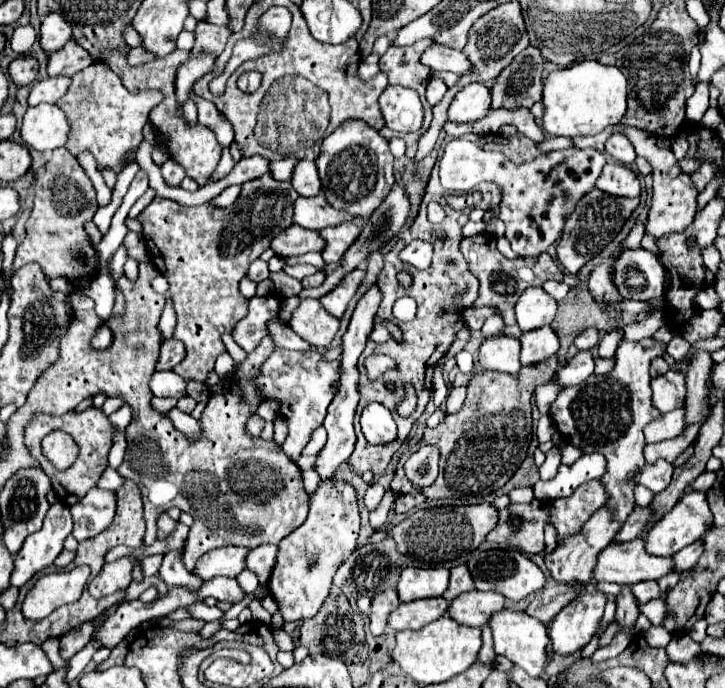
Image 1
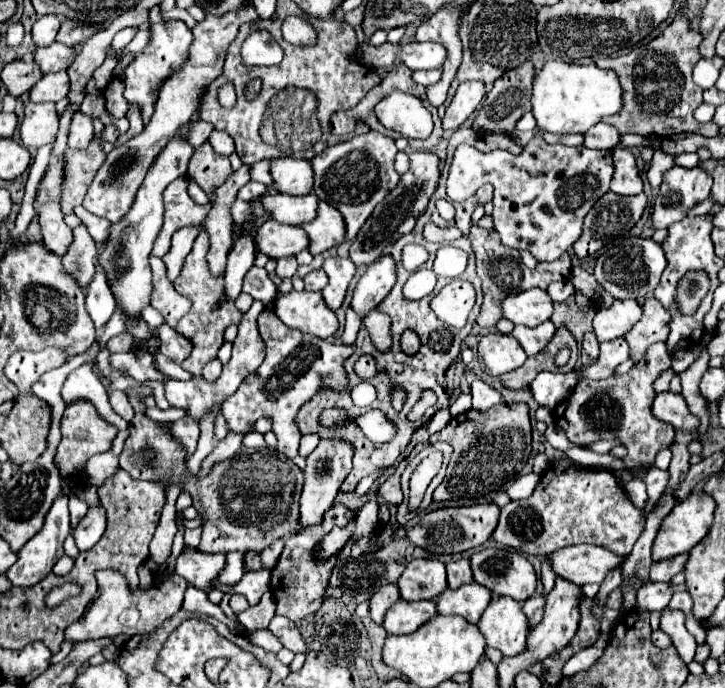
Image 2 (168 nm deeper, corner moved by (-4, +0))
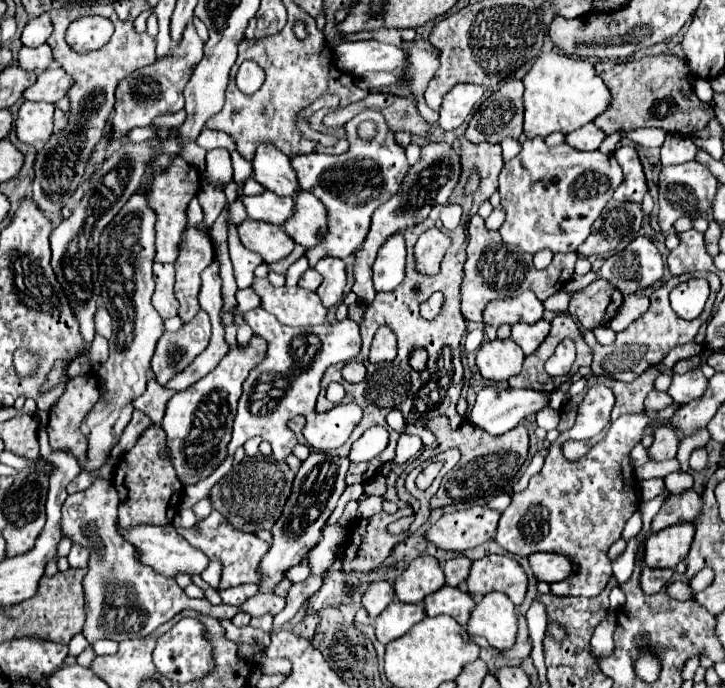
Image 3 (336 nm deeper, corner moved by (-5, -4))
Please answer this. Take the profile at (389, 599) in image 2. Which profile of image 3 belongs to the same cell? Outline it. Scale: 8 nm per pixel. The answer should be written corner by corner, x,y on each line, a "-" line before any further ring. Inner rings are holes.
374,582
364,596
362,596
362,606
368,610
370,618
376,618
390,602
394,600
394,588
390,582

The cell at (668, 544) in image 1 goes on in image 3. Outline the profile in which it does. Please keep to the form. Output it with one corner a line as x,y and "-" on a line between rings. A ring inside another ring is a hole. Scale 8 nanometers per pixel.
678,524
650,534
644,546
644,564
650,568
676,568
688,556
694,524

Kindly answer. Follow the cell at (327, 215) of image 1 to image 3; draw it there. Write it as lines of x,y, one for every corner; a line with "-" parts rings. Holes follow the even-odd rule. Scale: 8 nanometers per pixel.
266,190
260,196
242,196
248,218
270,224
282,224
294,212
294,200
288,196
276,196

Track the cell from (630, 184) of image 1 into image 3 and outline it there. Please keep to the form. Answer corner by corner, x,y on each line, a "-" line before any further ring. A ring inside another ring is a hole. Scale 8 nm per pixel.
622,146
620,150
614,152
614,158
618,160
618,164
624,170
624,182
614,192
614,198
622,200
622,202
640,204
648,192
648,186
646,186
644,170
642,170
642,164
640,164
636,150
632,146

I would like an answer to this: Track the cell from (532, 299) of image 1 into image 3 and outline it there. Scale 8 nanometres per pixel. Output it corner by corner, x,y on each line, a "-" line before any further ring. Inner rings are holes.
524,292
516,298
504,298
490,302
484,308
484,332
492,340
496,338
496,328
500,324
516,324
516,322
538,322
542,320
544,306
532,292

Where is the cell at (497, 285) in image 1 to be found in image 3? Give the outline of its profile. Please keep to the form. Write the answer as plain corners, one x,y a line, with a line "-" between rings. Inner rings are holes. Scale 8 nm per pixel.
472,216
468,222
468,260
464,264
464,280
462,280
462,314
466,320
482,322
482,310
488,302
506,296
520,296
526,290
532,290
540,300
546,300
554,292
562,290
564,284
574,274
574,262
578,254
554,254
552,262
544,270
536,270
532,264
532,254
522,252
518,246
504,246
500,232
490,232
484,226
482,216

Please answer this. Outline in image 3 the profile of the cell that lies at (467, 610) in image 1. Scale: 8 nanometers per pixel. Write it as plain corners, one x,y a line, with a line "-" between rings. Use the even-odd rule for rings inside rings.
442,586
442,590
436,590
424,598
426,616
448,614
462,626
466,626
472,608
474,608
474,600
470,598
470,594
466,590
452,586

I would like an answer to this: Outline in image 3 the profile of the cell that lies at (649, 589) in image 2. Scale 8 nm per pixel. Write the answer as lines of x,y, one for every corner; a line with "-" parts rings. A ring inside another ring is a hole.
672,582
672,584
668,584
668,594
672,598
676,598
676,600
688,600
688,598
694,596
690,584
684,584
684,582

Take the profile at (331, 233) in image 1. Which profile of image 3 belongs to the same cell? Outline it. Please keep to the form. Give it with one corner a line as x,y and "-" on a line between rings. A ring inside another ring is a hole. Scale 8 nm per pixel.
298,190
294,200
296,200
296,210
292,218
288,218
288,222
282,224
282,228
296,244
312,248
326,234
328,226
326,208
312,192
306,190

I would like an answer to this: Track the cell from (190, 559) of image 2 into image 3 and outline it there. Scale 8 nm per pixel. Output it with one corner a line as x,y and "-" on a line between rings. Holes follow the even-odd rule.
134,526
132,530
124,530
120,528
120,534
126,542
130,542
138,552
140,552
140,562
144,566
150,566
152,570
156,570
162,576
174,578
176,574
202,574
202,570
208,566
208,558
204,552
200,552
198,548
192,548
188,544
186,538
182,538
176,530
176,526

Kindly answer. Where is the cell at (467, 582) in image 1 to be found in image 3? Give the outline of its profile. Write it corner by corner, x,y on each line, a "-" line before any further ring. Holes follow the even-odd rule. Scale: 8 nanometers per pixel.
456,556
456,558
448,560
446,566
444,566
446,584
454,586
454,588
462,588
464,582
466,582
466,578
468,578
470,566
472,566
472,560
466,558
466,556

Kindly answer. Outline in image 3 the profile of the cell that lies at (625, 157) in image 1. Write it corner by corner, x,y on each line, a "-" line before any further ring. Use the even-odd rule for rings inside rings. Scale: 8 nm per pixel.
592,122
582,126
580,130
574,130
572,134
566,134
566,144
570,144
576,150
596,150
602,140
604,132
596,128

